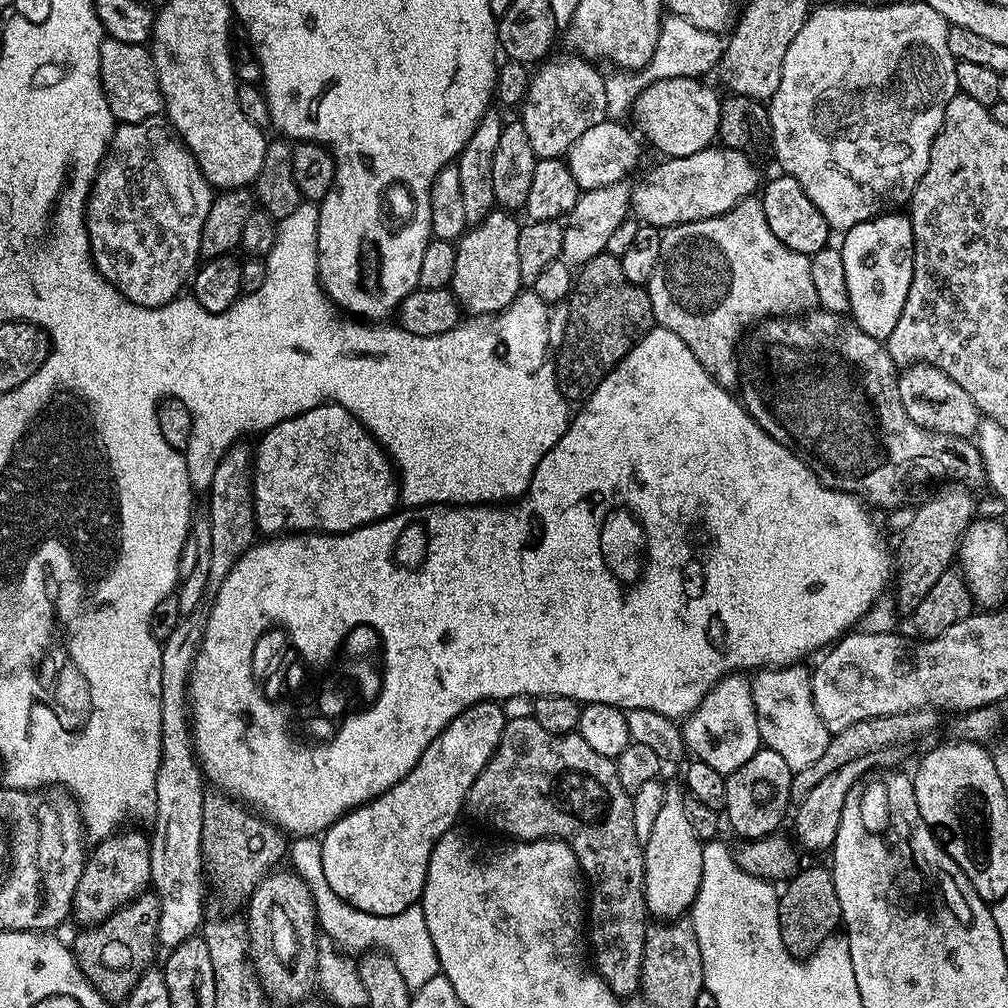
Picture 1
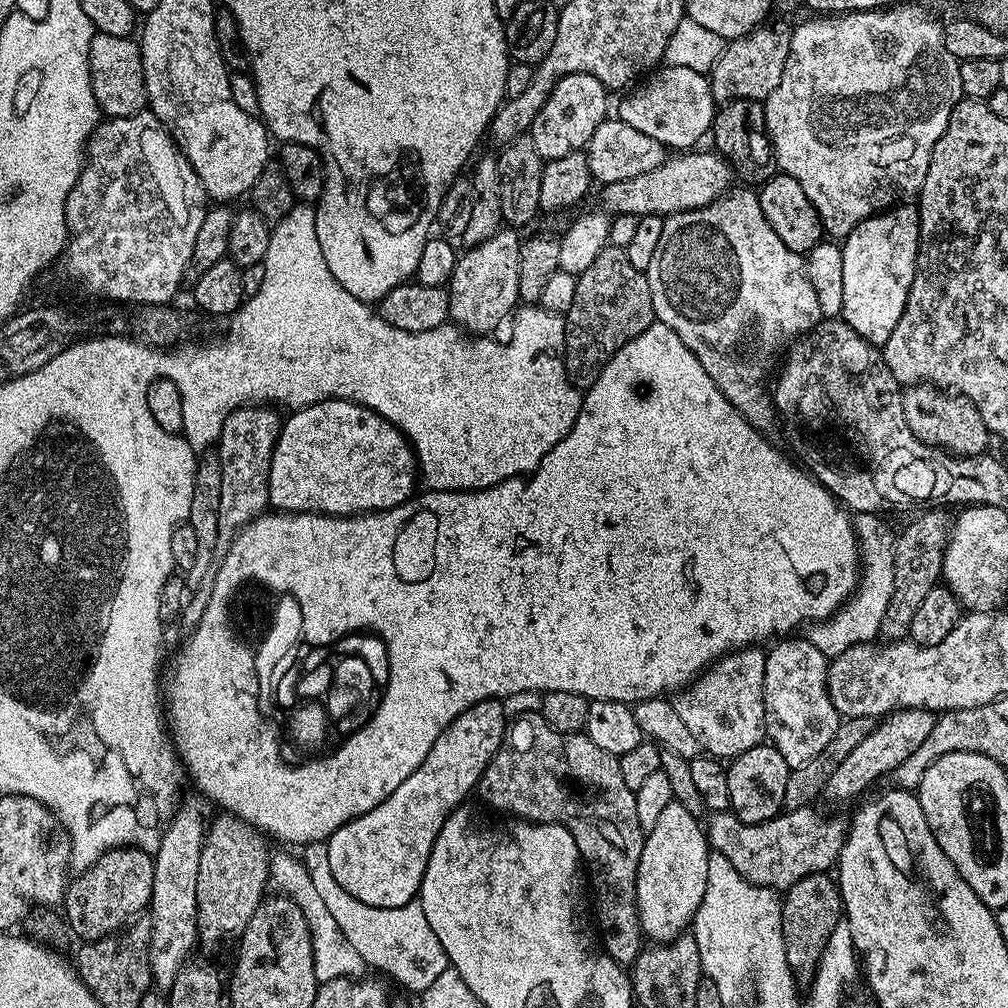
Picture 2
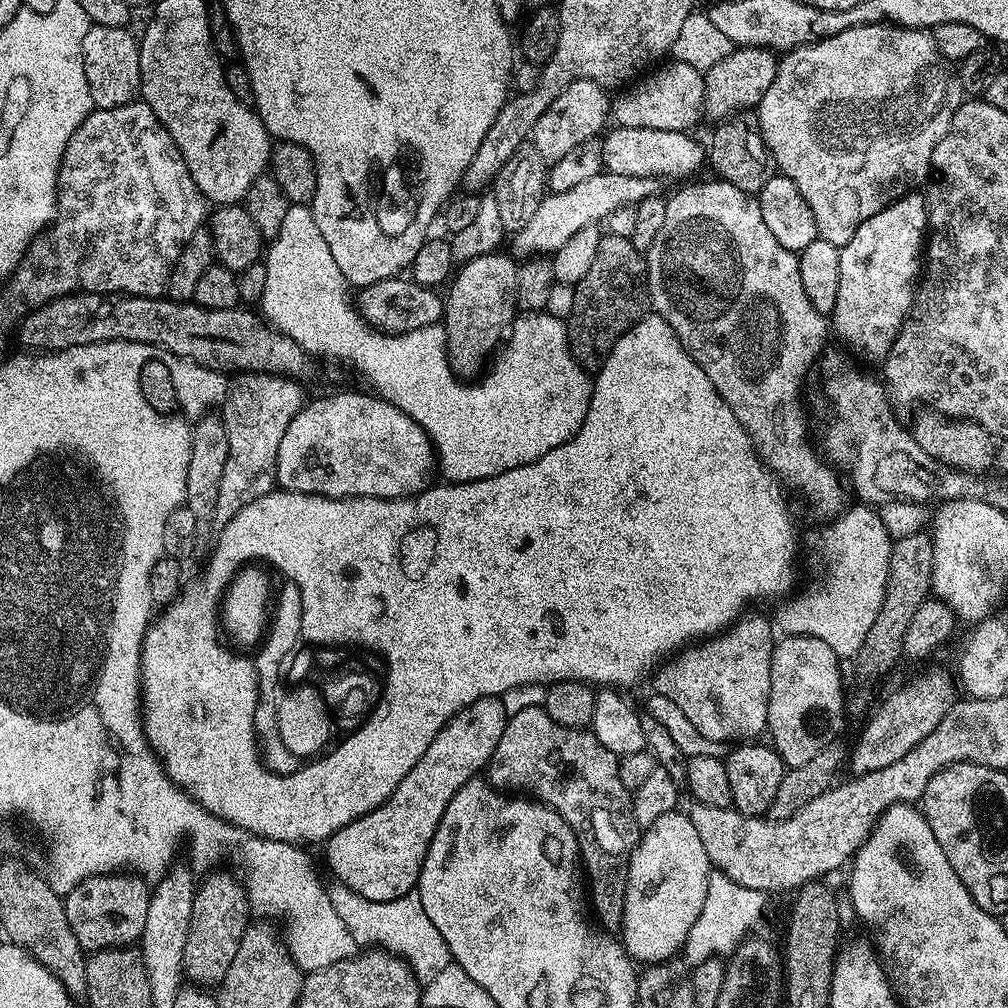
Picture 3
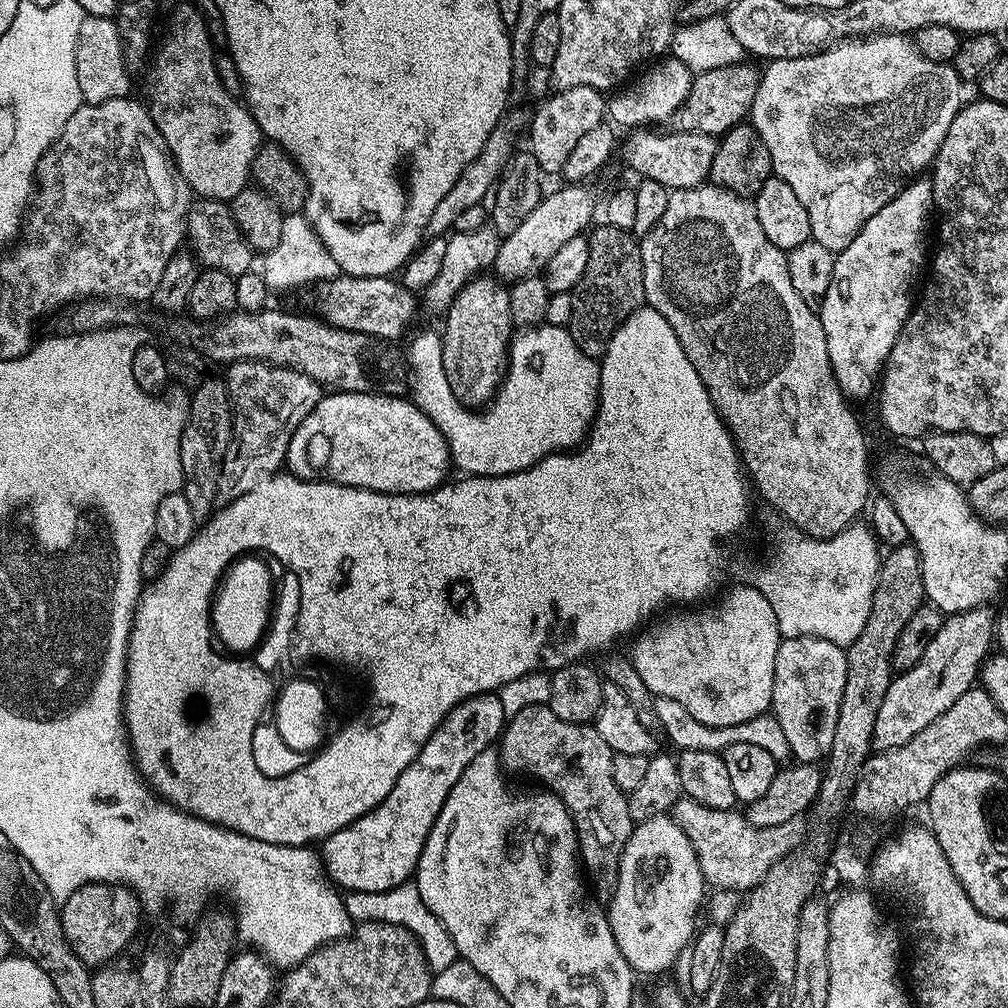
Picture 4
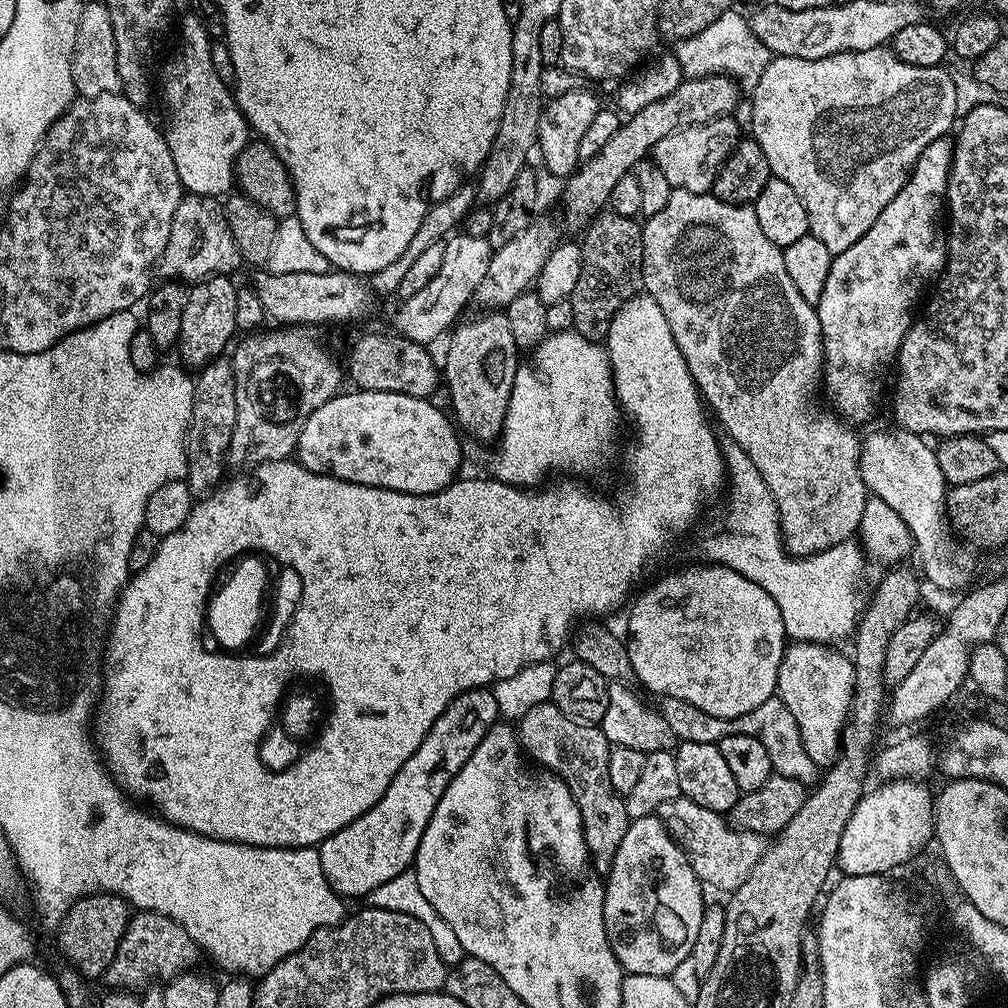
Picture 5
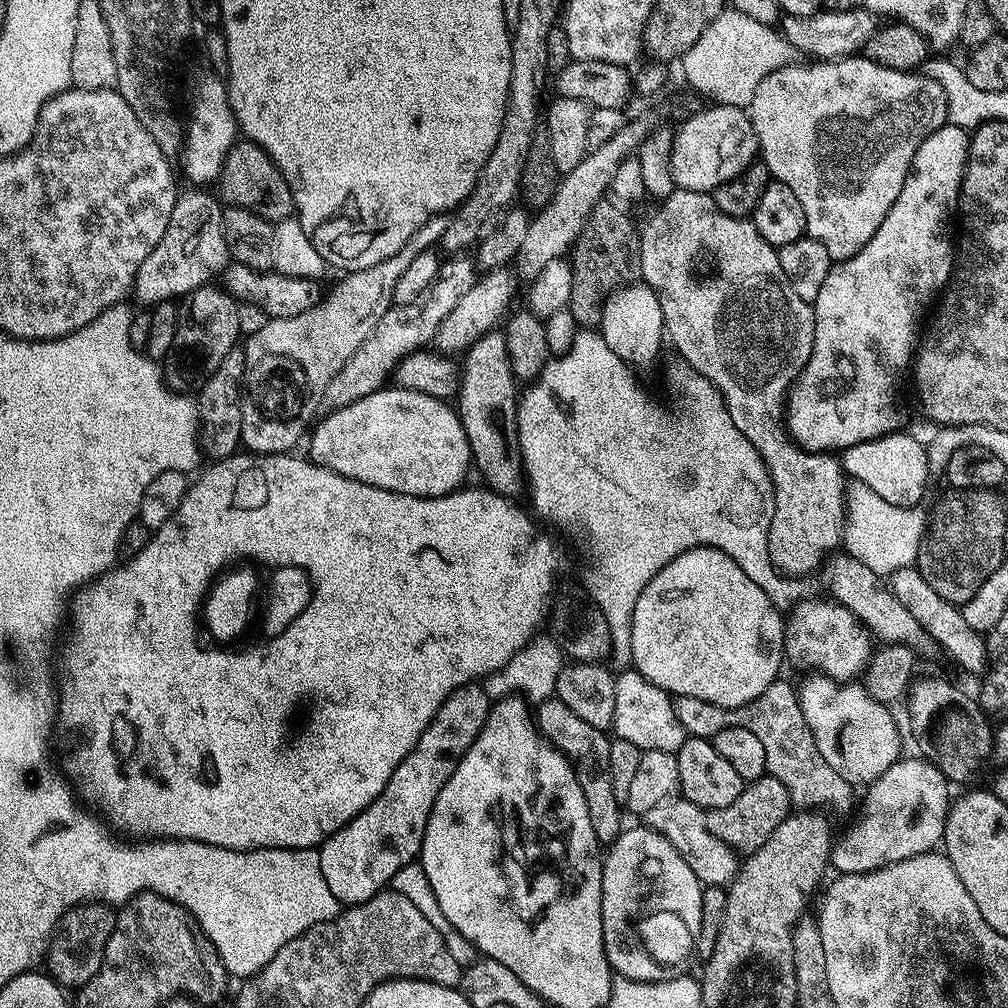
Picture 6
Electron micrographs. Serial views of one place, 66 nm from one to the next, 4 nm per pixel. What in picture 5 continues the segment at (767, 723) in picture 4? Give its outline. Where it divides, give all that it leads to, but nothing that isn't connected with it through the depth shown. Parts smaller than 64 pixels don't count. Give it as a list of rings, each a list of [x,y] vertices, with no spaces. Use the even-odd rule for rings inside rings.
[[[779,695],[771,696],[769,700],[762,702],[762,706],[758,706],[758,710],[750,710],[750,714],[742,714],[733,720],[714,718],[710,714],[698,710],[698,706],[690,706],[690,702],[682,702],[682,698],[665,696],[659,703],[658,711],[664,717],[666,726],[677,741],[711,744],[730,734],[750,734],[754,738],[758,738],[758,742],[762,742],[762,746],[766,746],[766,754],[770,754],[772,771],[775,775],[794,778],[805,786],[817,783],[818,769],[810,758],[810,754],[806,754],[806,746],[802,746],[802,736],[798,734],[798,722],[794,722],[794,714],[790,714],[790,710],[786,710],[786,702],[782,702]]]

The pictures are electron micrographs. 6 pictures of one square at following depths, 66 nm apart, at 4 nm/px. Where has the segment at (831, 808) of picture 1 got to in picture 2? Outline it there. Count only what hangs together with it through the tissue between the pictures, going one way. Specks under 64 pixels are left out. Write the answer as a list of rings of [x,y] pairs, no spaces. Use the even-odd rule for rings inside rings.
[[[899,708],[897,712],[889,712],[877,723],[870,735],[862,738],[862,742],[858,742],[857,748],[838,765],[838,770],[834,770],[834,774],[830,774],[830,782],[826,782],[822,793],[823,799],[825,801],[827,799],[848,800],[851,796],[866,791],[875,780],[882,779],[887,772],[888,775],[895,773],[896,768],[902,766],[902,762],[906,762],[906,758],[910,758],[910,754],[914,754],[914,750],[918,750],[918,746],[922,746],[923,740],[930,735],[930,730],[934,730],[936,718],[937,713],[929,712],[927,708]]]

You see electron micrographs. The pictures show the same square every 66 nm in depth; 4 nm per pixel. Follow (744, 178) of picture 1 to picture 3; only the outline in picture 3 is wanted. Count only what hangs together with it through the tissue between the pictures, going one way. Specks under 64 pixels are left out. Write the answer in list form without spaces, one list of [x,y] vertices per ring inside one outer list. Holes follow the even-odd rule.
[[[602,170],[594,174],[594,178],[581,182],[571,190],[545,195],[544,200],[538,202],[538,210],[534,210],[526,226],[522,226],[522,230],[518,230],[511,237],[513,248],[511,251],[520,258],[544,256],[556,252],[562,246],[566,246],[567,240],[574,234],[578,234],[582,226],[599,225],[607,221],[608,216],[614,214],[620,207],[635,206],[638,202],[657,195],[656,184],[657,181],[651,176],[614,174]]]

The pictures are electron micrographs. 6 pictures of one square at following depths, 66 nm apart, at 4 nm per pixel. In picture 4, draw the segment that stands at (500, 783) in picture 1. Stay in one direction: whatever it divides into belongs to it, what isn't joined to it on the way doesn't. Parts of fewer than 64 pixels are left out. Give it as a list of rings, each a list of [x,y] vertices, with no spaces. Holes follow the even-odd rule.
[[[547,703],[528,704],[516,713],[511,713],[505,723],[504,731],[498,741],[500,763],[509,773],[525,772],[536,780],[541,780],[543,787],[562,801],[572,814],[572,821],[576,827],[576,843],[578,856],[586,869],[587,879],[596,889],[595,895],[601,901],[611,901],[618,886],[618,872],[620,870],[620,855],[630,838],[634,821],[630,818],[630,806],[627,795],[614,782],[613,750],[606,746],[602,734],[592,724],[575,724],[562,722],[554,710],[550,710]]]

